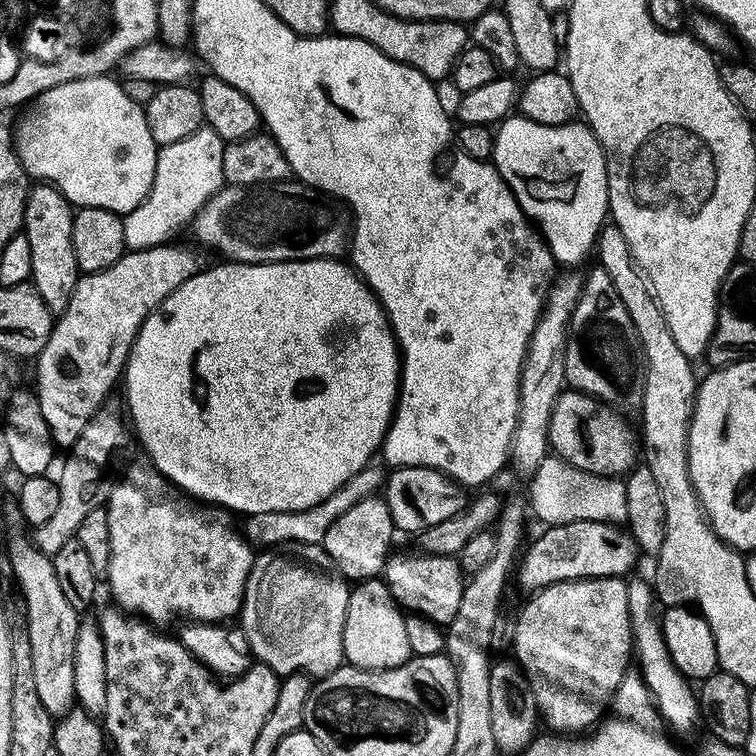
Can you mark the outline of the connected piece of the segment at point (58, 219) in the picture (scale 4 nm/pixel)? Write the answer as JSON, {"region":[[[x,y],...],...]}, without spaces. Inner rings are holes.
{"region":[[[36,182],[29,187],[28,197],[24,203],[23,236],[30,242],[31,283],[42,294],[42,302],[54,314],[62,313],[70,302],[81,278],[80,267],[74,258],[72,241],[73,205],[51,184]]]}

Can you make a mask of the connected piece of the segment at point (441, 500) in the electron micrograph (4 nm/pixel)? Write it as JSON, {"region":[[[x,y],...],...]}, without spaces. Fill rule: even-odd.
{"region":[[[398,468],[387,473],[382,489],[382,499],[388,503],[393,529],[416,528],[423,530],[443,520],[449,520],[459,512],[465,511],[465,489],[450,476],[437,468]],[[392,471],[392,472],[391,472]]]}

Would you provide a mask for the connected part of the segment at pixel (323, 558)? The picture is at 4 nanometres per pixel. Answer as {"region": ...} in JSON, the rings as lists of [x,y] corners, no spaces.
{"region":[[[319,544],[261,551],[244,583],[244,603],[238,613],[248,639],[247,651],[281,677],[328,675],[345,663],[344,623],[349,591],[349,581],[336,571]]]}

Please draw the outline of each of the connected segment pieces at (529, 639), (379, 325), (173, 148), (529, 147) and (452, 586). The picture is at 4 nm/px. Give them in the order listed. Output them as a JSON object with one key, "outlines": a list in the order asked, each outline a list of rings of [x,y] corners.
{"outlines":[[[[619,576],[564,580],[560,584],[551,584],[549,588],[541,588],[515,617],[519,633],[514,656],[528,677],[543,723],[548,723],[553,733],[580,734],[584,732],[583,728],[591,729],[605,715],[622,678],[628,675],[628,659],[633,659],[634,641],[627,588],[627,581]]],[[[336,258],[281,260],[274,264],[220,262],[217,268],[205,267],[196,276],[182,282],[182,286],[178,286],[178,290],[167,296],[146,318],[132,343],[128,363],[124,365],[123,399],[126,401],[131,427],[135,435],[136,432],[140,435],[140,440],[148,451],[147,459],[153,468],[164,475],[169,485],[197,501],[231,510],[233,513],[297,512],[322,502],[327,496],[334,494],[338,486],[354,478],[354,474],[369,467],[371,460],[368,459],[375,452],[377,455],[388,426],[392,423],[398,403],[402,357],[392,326],[388,322],[388,314],[380,301],[360,279],[355,268],[347,263],[339,264],[340,262]]],[[[210,127],[199,128],[182,142],[163,145],[156,153],[156,173],[148,196],[124,216],[124,243],[129,249],[167,244],[179,228],[187,229],[202,206],[218,189],[225,187],[222,154],[225,140]]],[[[519,114],[509,115],[500,121],[494,132],[495,140],[490,157],[491,163],[500,171],[508,189],[520,204],[525,216],[538,229],[552,252],[557,265],[580,266],[595,249],[596,238],[609,219],[608,171],[606,158],[598,138],[584,122],[546,126]]],[[[389,555],[384,563],[382,579],[392,593],[392,599],[401,609],[417,616],[430,618],[441,626],[451,625],[458,614],[458,606],[462,602],[462,594],[466,576],[461,571],[460,561],[456,556],[396,556]]]]}

